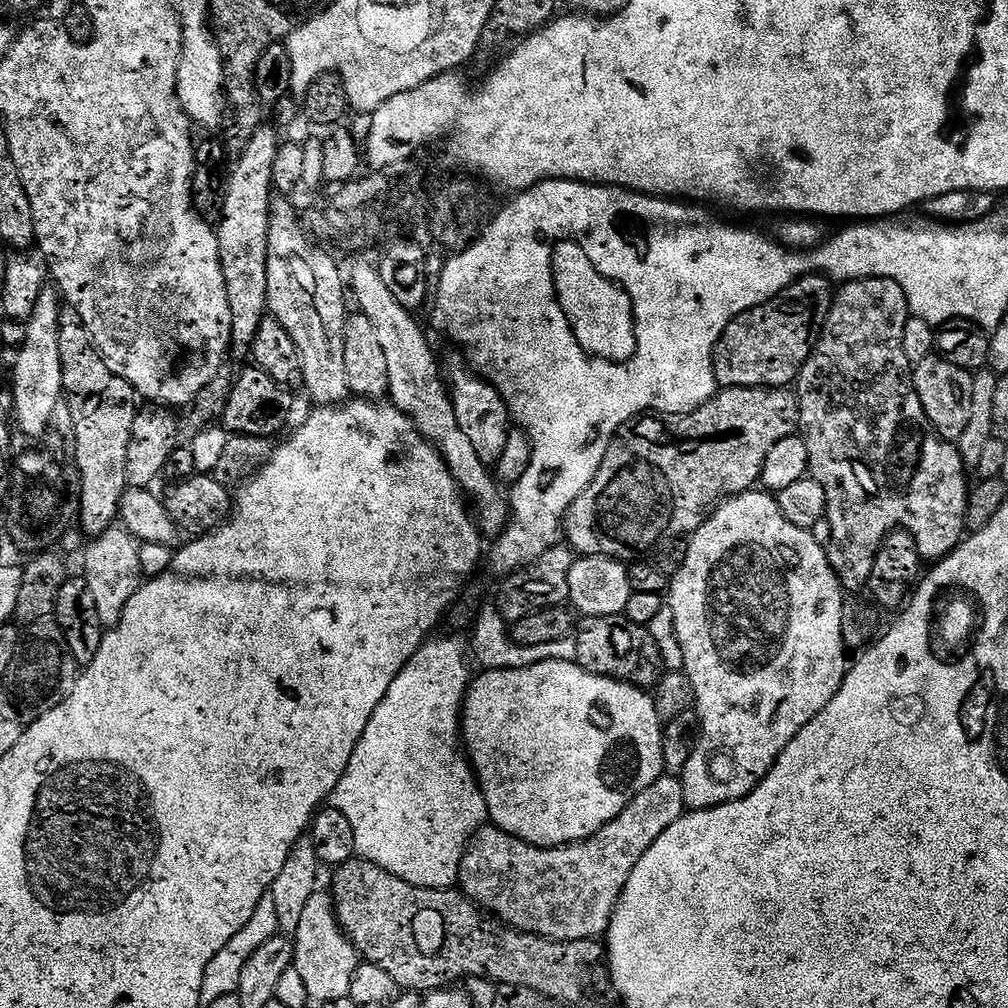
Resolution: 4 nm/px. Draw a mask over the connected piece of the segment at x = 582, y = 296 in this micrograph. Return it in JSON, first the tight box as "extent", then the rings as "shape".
{"extent":[552,238,638,324],"shape":[[[564,238],[552,249],[552,272],[556,275],[556,297],[559,298],[571,313],[571,318],[576,322],[583,322],[586,318],[580,312],[580,306],[592,304],[592,314],[602,314],[602,322],[628,322],[638,324],[638,316],[634,311],[634,300],[627,291],[621,288],[615,280],[609,280],[594,266],[589,249],[576,240]]]}

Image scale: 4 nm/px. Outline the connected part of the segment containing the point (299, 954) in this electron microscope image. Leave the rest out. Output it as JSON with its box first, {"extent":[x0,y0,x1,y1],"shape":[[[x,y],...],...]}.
{"extent":[293,890,362,1004],"shape":[[[316,890],[310,895],[303,915],[301,915],[294,943],[293,968],[298,970],[299,977],[302,978],[303,984],[307,988],[309,999],[321,1002],[321,1004],[347,999],[350,995],[351,982],[362,960],[356,947],[352,944],[352,940],[345,935],[344,929],[340,925],[340,920],[336,916],[335,897],[329,891],[326,893],[322,890]]]}

